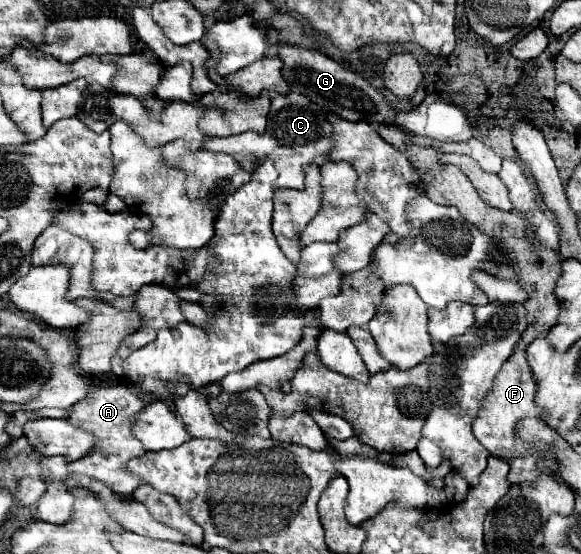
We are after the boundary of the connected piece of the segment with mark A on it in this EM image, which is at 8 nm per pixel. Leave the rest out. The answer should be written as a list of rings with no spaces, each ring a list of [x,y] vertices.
[[[91,387],[91,391],[87,391],[87,397],[73,405],[65,419],[71,419],[71,423],[79,423],[79,427],[87,427],[87,431],[91,431],[95,439],[99,439],[99,443],[95,443],[95,451],[91,451],[91,455],[67,463],[67,469],[71,473],[83,473],[87,477],[93,477],[113,491],[131,495],[141,483],[125,469],[125,463],[145,453],[141,443],[131,435],[131,417],[135,417],[145,405],[147,401],[141,399],[131,387]]]

